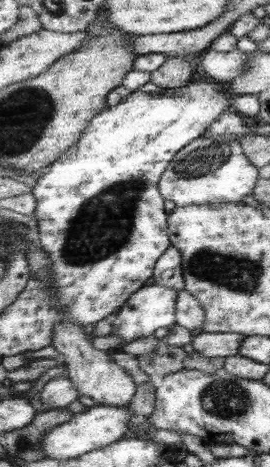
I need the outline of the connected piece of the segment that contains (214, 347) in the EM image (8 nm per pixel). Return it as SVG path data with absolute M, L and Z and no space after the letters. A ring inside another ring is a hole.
M201 332L195 336L192 347L204 357L226 358L236 356L240 352L244 338L246 337L232 332Z

